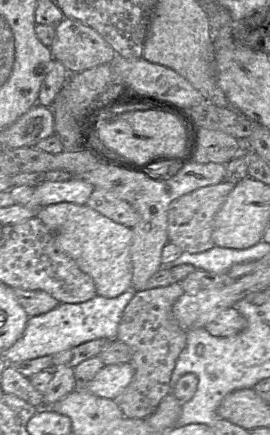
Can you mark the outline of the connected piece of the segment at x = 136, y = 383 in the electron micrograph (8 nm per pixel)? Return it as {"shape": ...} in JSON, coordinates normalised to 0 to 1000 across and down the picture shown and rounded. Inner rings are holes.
{"shape":[[[663,648],[500,669],[496,683],[456,715],[430,779],[485,798],[493,821],[481,832],[500,846],[500,860],[426,922],[467,961],[541,963],[633,901],[633,862],[667,811],[693,791],[693,763],[663,749],[637,710],[681,674]]]}

